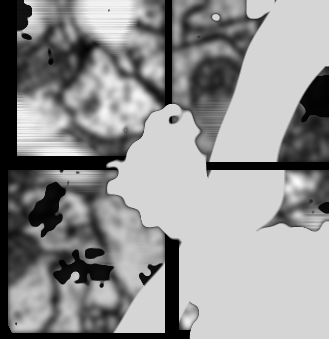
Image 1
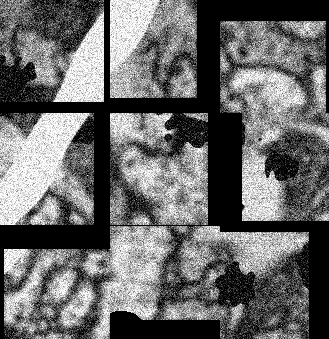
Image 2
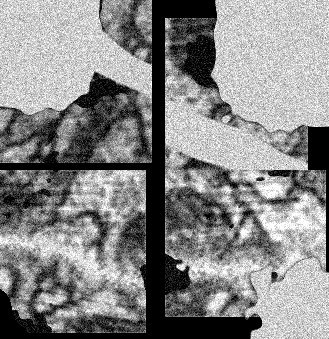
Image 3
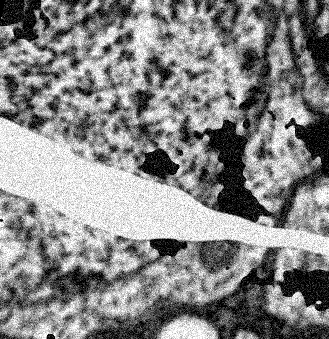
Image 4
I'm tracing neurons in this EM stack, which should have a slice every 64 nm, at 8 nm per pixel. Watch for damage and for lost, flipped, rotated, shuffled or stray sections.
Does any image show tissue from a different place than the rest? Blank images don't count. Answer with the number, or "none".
4

